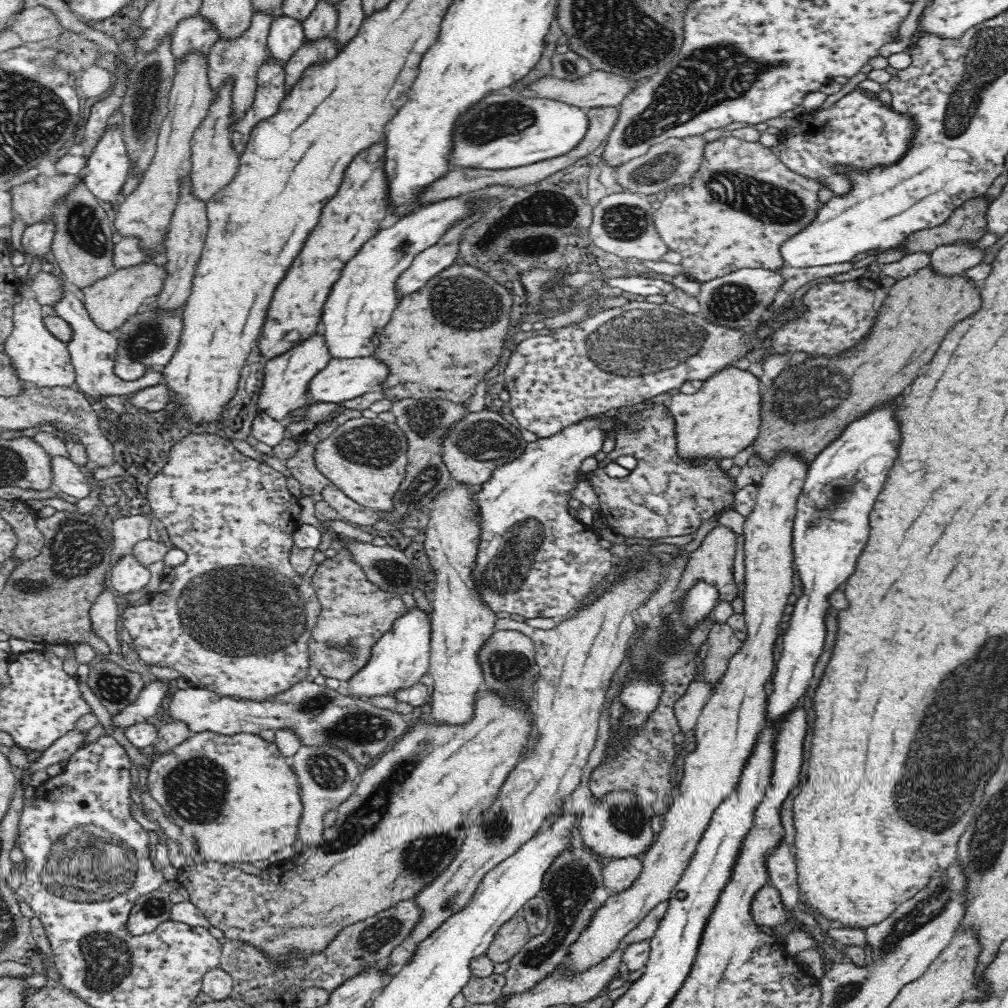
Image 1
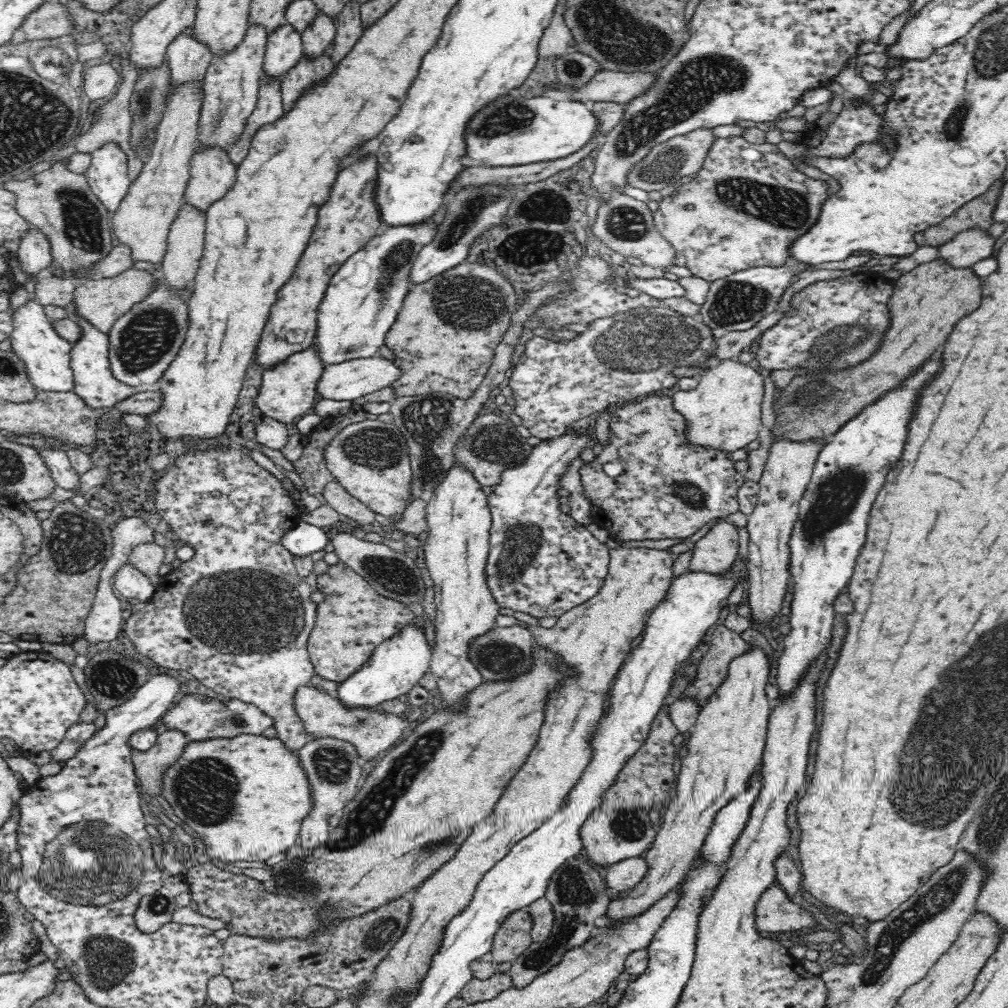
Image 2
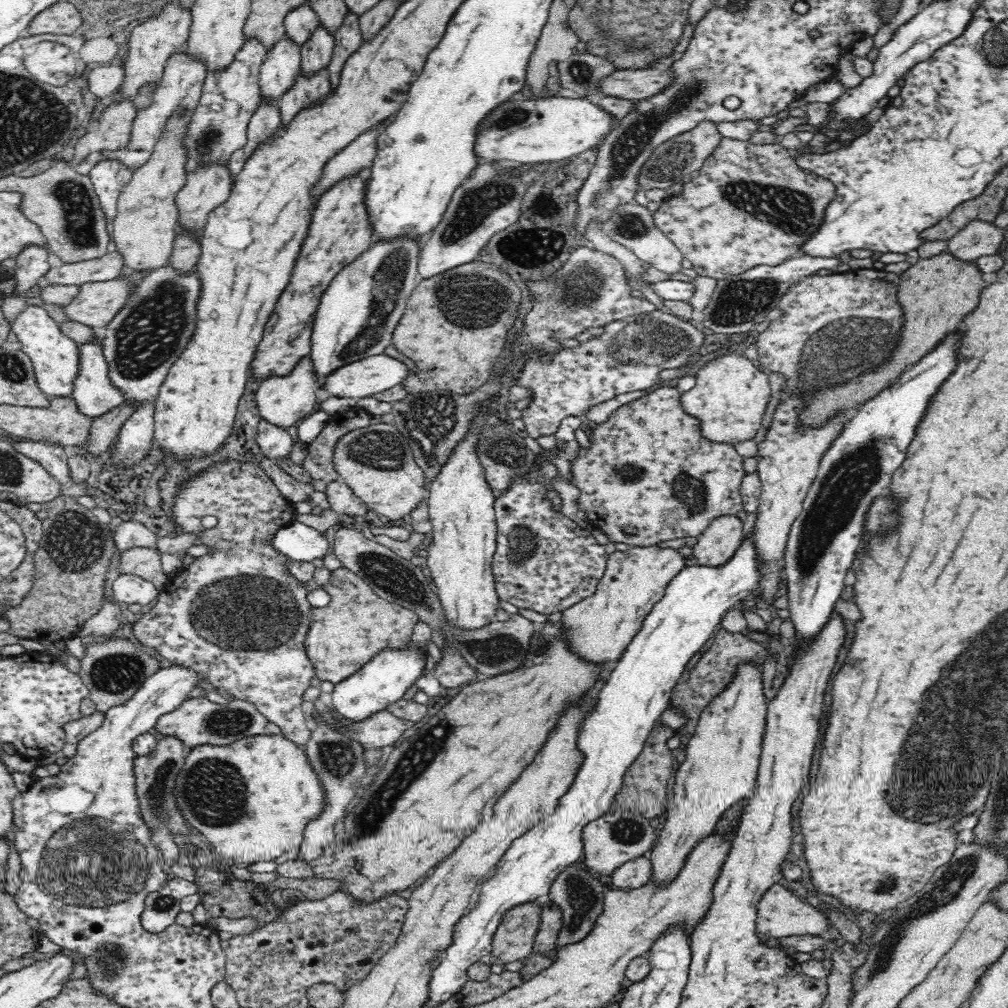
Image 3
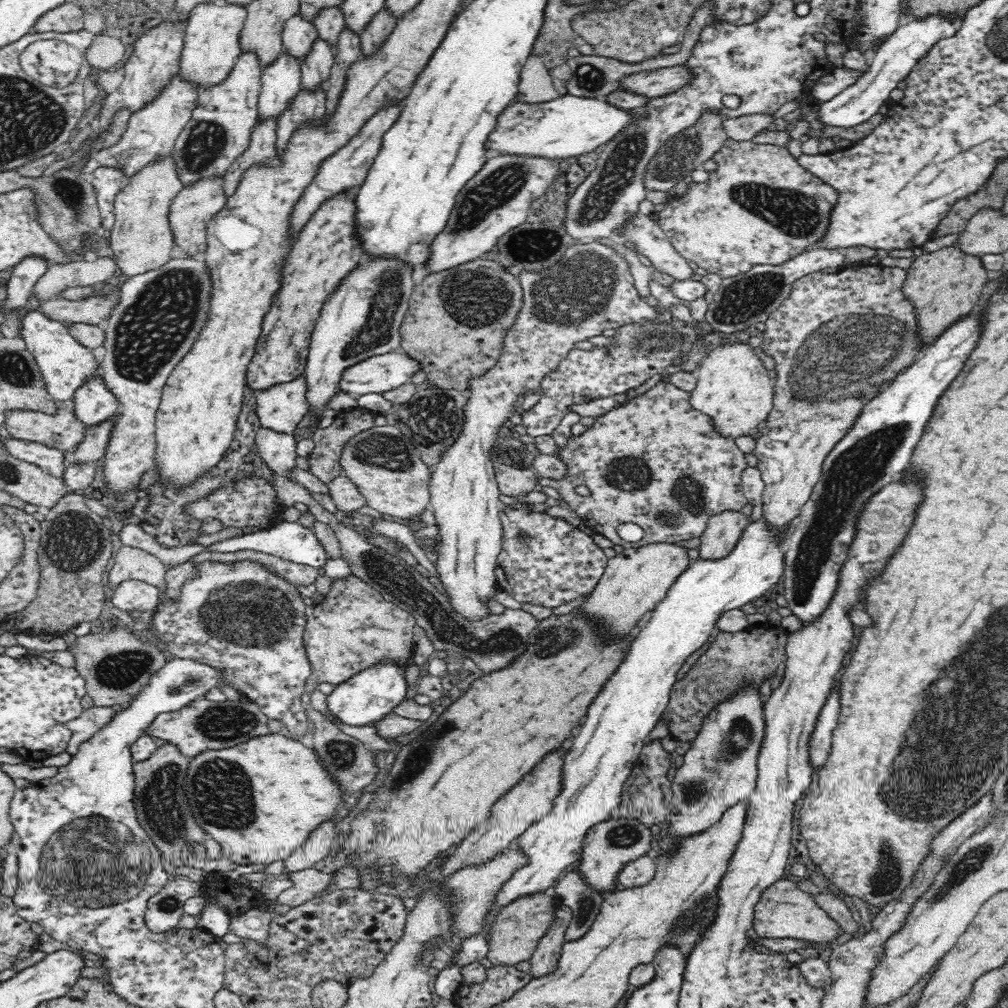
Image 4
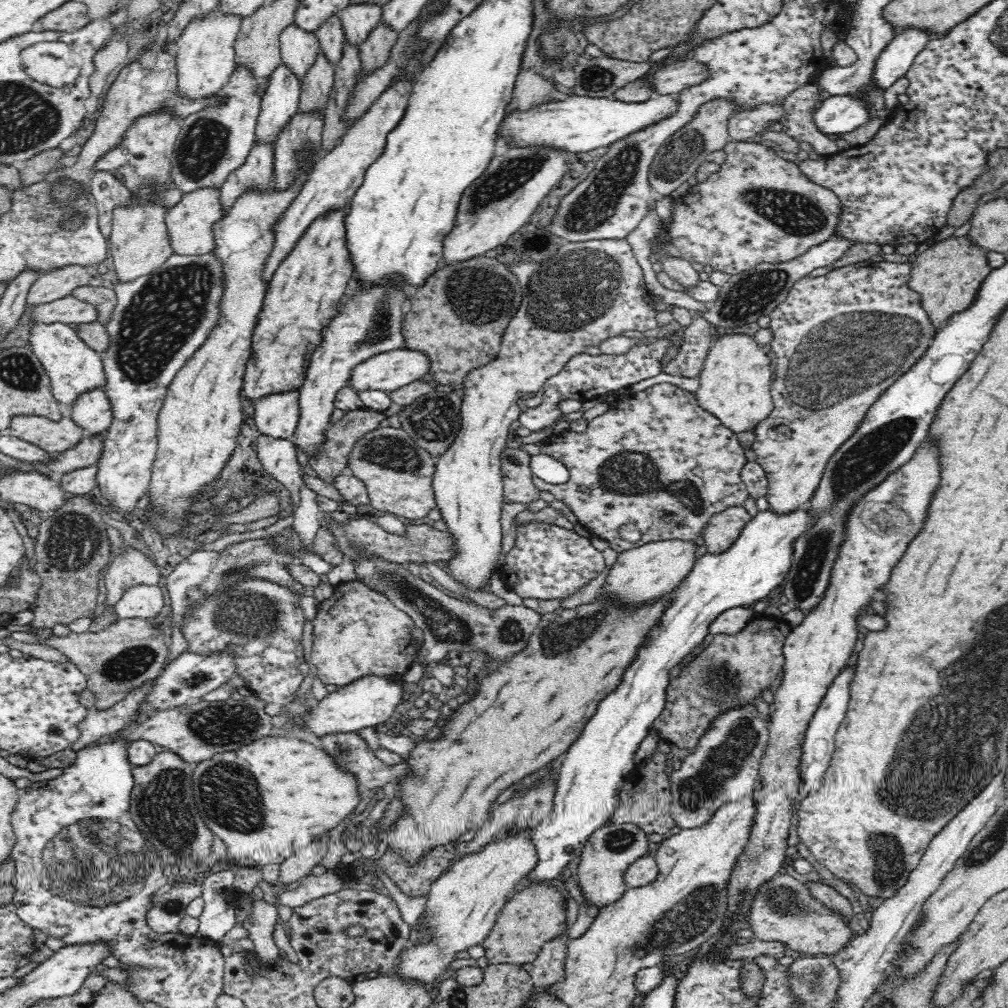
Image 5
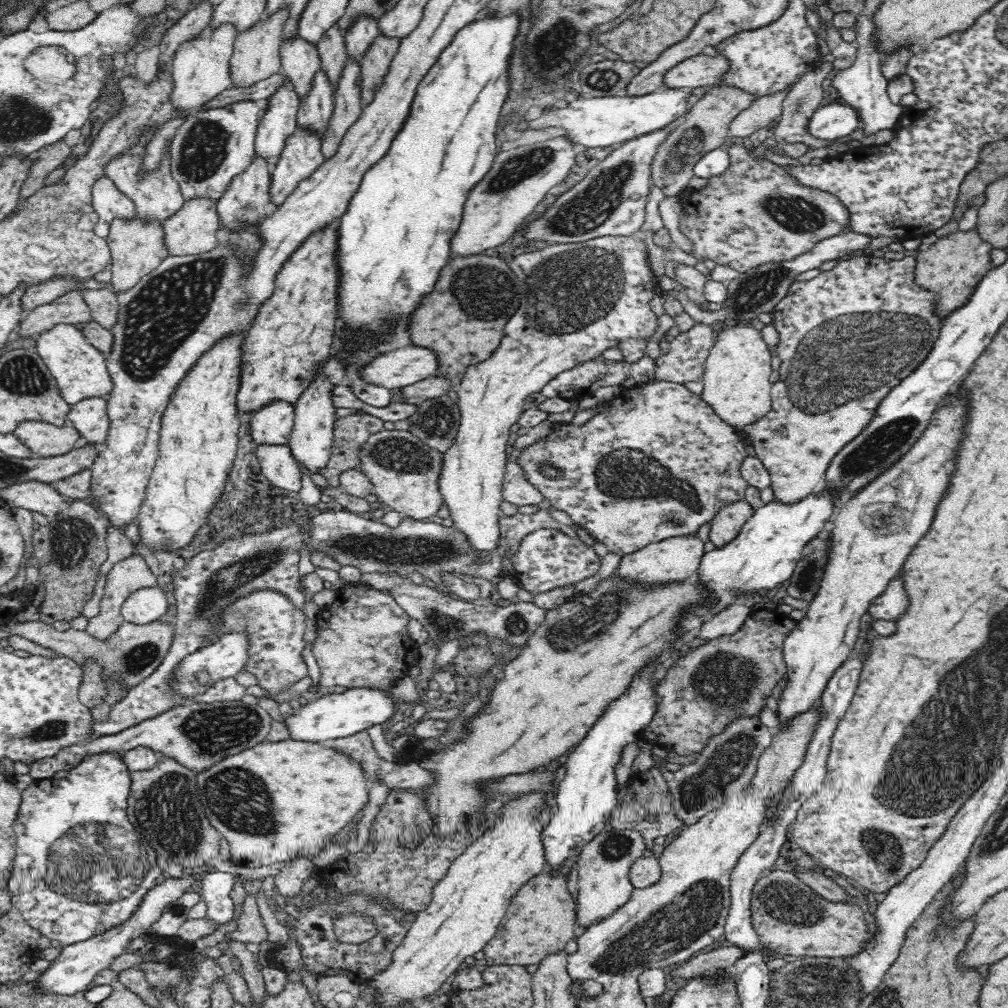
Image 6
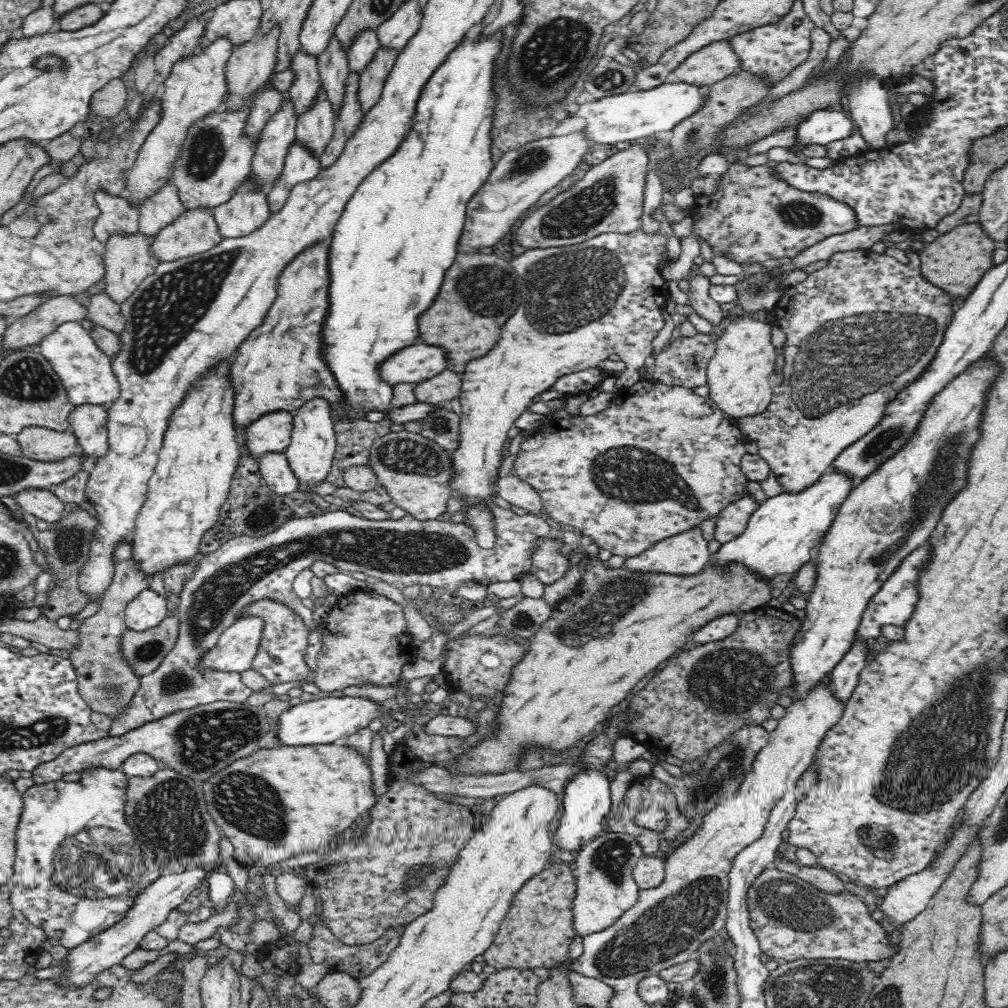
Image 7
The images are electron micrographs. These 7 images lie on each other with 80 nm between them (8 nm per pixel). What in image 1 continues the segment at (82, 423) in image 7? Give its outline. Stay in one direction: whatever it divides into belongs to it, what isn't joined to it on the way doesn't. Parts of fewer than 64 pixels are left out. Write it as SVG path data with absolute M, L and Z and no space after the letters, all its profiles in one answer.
M63 283L60 287L62 287L62 298L58 302L54 302L52 307L58 317L64 319L70 325L72 334L70 340L66 341L66 344L71 354L71 363L75 368L75 382L82 392L86 392L88 396L94 396L94 398L122 396L122 394L133 394L140 389L163 382L163 373L160 371L160 368L151 368L151 366L144 370L144 374L138 380L122 380L115 373L118 339L114 338L109 332L100 330L97 327L97 324L91 319L89 312L86 310L82 298L75 289L67 283Z

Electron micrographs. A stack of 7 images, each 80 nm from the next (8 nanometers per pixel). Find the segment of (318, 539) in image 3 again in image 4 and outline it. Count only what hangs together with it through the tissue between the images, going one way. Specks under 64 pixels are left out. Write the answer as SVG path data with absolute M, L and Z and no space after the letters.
M281 522L278 526L274 526L270 530L262 530L240 538L231 538L222 542L216 542L204 547L204 551L208 552L236 552L236 550L257 550L278 556L290 562L304 564L312 568L320 568L326 562L326 550L316 538L314 530L308 529L300 525L300 522Z

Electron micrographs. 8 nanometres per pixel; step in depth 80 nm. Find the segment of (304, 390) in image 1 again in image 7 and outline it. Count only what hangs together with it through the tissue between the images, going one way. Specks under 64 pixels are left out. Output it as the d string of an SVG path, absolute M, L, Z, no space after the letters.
M288 410L266 412L246 429L245 446L253 454L252 459L260 459L264 452L285 452L293 431L293 413Z

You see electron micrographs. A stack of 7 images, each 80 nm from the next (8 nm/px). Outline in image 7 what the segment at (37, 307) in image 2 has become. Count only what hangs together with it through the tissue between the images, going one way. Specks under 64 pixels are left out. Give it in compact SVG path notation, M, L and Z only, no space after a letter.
M68 321L60 324L52 334L40 340L39 346L40 354L46 357L46 361L58 375L60 383L64 385L70 403L108 406L120 396L120 385L110 365L111 357L94 343L88 333L88 328L81 322Z

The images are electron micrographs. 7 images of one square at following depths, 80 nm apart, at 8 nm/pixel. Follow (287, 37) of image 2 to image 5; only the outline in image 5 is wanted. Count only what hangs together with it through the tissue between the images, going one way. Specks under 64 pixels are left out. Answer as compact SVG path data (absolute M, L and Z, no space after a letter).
M284 63L276 66L274 72L265 80L266 90L260 98L259 120L256 126L257 140L267 140L270 144L276 142L278 134L291 122L299 110L301 95L301 80Z

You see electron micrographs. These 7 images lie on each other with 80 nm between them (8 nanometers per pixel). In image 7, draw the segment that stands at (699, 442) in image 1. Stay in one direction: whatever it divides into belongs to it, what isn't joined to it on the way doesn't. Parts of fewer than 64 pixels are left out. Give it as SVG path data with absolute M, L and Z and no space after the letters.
M734 316L715 341L714 354L706 366L708 399L732 421L764 412L773 395L768 377L773 374L776 356L776 348L770 341L770 322Z

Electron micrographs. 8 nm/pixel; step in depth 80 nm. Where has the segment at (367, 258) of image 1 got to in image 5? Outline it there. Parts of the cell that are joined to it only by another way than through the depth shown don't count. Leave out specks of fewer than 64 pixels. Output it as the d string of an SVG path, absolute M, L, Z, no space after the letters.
M390 274L390 276L384 277L386 277L386 284L383 284L383 280L382 282L365 282L365 280L361 280L361 277L352 279L348 284L348 290L336 306L336 314L320 330L320 344L310 354L304 382L299 388L300 418L296 430L290 438L297 448L303 450L310 459L318 452L318 446L324 442L324 430L329 427L328 422L330 422L330 414L335 408L336 395L344 387L350 387L348 378L350 378L351 370L367 358L402 348L402 334L400 334L402 320L404 320L402 308L410 296L408 288L406 288L409 285L405 284L401 274Z

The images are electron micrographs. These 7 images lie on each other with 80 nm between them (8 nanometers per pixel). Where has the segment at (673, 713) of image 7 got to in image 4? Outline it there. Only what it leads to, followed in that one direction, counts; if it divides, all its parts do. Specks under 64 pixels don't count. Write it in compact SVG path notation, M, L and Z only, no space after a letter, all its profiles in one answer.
M770 624L760 627L750 627L746 631L720 631L714 642L704 654L695 662L682 680L677 680L672 687L669 703L663 718L669 723L670 735L678 741L692 742L696 739L704 716L720 702L724 702L732 692L740 689L742 684L753 684L758 687L764 678L771 678L778 668L778 664L785 660L785 646L789 635L781 627L771 627Z

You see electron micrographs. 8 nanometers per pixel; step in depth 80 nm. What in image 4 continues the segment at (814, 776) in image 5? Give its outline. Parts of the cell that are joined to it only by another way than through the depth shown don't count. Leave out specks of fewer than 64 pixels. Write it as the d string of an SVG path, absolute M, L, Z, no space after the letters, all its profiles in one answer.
M838 685L831 690L818 715L814 734L812 734L812 742L809 744L811 765L814 768L824 766L830 746L832 746L832 732L834 732L834 728L838 724L838 716L840 716L840 696L836 690L838 690Z

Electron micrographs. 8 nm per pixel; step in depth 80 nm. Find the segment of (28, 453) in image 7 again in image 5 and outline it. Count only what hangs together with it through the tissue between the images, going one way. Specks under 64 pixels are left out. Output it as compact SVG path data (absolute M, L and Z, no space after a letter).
M34 414L12 416L6 432L56 454L74 448L87 435L72 417L50 420Z

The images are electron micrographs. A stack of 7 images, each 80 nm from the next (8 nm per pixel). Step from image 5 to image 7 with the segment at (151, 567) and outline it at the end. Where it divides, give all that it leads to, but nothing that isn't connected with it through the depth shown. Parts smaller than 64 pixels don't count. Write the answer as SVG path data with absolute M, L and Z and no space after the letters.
M133 558L120 561L114 566L112 582L102 597L102 606L97 614L82 620L77 630L81 638L79 649L72 649L66 655L72 661L77 674L78 690L84 702L94 711L107 714L111 719L130 704L134 692L140 686L140 678L120 655L120 636L126 630L125 609L139 596L139 592L150 588L152 575L145 574Z

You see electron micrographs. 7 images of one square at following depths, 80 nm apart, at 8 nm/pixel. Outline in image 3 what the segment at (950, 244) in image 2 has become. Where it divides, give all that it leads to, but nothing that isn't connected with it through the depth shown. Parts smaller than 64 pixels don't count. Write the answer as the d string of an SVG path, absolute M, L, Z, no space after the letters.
M973 220L946 242L947 252L960 261L974 262L982 256L1000 254L1003 230L988 221Z

